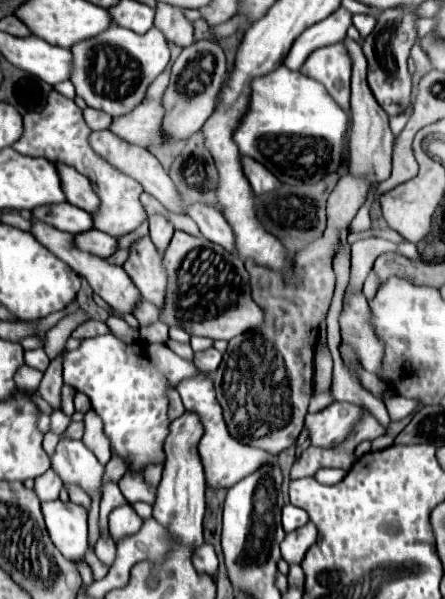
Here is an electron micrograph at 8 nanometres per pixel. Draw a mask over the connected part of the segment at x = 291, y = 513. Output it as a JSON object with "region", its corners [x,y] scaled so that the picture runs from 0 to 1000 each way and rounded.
{"region":[[[654,841],[636,845],[636,881],[640,881],[640,888],[658,888],[658,885],[685,878],[690,871],[694,871],[694,861],[685,851],[654,845]]]}

